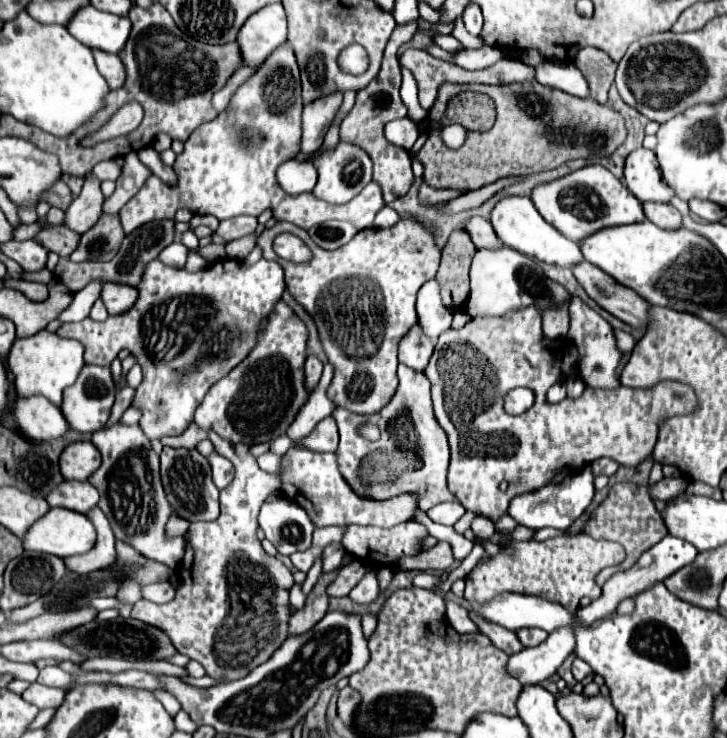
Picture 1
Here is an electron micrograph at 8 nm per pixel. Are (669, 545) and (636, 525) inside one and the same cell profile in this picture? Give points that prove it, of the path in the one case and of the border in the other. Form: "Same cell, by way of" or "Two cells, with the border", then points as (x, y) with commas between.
Two cells, with the border (602, 587), (614, 574), (629, 570), (646, 550), (655, 546), (669, 533)

